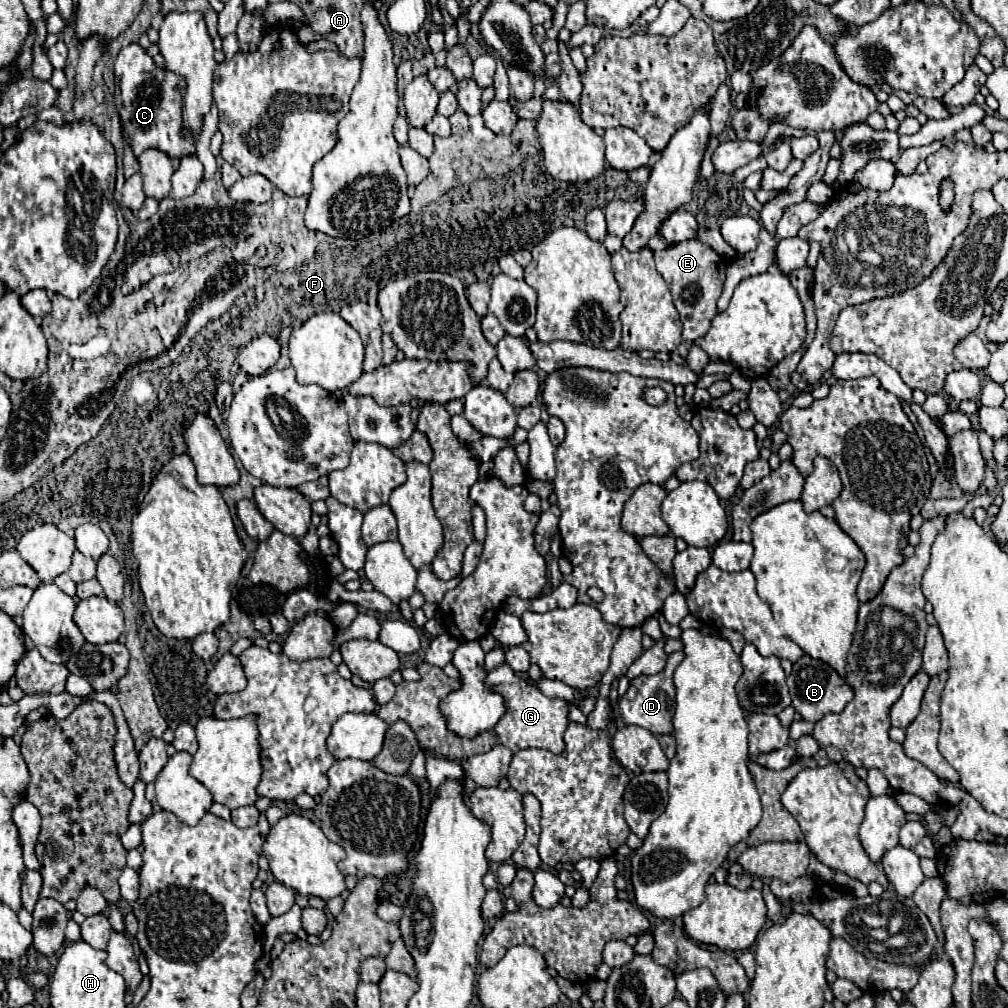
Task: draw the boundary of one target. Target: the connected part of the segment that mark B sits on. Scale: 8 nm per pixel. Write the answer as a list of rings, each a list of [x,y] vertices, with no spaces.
[[[802,655],[800,661],[792,665],[792,671],[786,677],[786,683],[792,697],[792,707],[810,723],[820,721],[828,713],[840,713],[854,697],[854,691],[830,665],[826,665],[824,661],[816,661],[808,655]]]

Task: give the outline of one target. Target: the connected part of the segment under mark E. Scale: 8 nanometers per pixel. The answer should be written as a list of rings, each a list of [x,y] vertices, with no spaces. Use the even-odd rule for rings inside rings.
[[[688,239],[682,243],[670,245],[662,251],[656,251],[654,259],[656,259],[656,267],[662,273],[664,281],[670,283],[674,305],[684,323],[682,337],[688,341],[704,337],[710,329],[712,317],[716,315],[716,301],[720,297],[722,283],[724,283],[726,259],[720,257],[710,245],[698,239]]]

